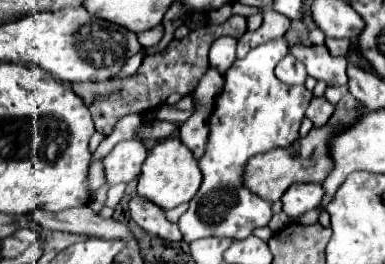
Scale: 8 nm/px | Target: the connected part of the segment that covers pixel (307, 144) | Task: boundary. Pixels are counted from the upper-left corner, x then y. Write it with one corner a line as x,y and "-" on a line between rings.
335,106
335,112
329,118
329,122
321,128
311,128
305,138
297,140
297,148
287,146
287,148
277,148
277,150
253,156
245,166
245,186
257,196
269,202
277,202
293,182
321,184
327,178
327,172
331,172
331,164
333,164
331,150
329,150
331,138
343,132
343,128
349,128
349,124
355,124
355,118
359,118
361,114
363,114
363,106

